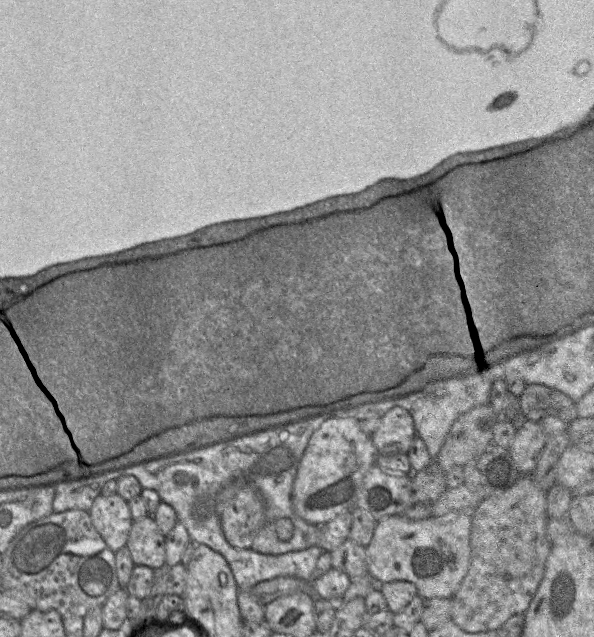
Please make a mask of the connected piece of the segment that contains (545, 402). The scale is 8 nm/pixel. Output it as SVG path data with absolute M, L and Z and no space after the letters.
M529 384L520 395L521 413L523 413L528 420L540 422L547 416L554 416L561 420L571 423L578 418L577 403L569 396L554 388L542 384Z

